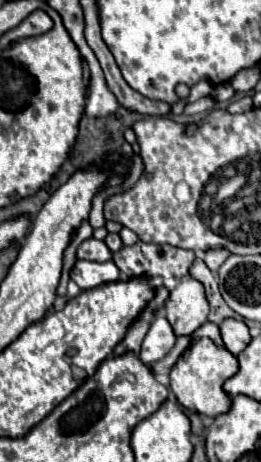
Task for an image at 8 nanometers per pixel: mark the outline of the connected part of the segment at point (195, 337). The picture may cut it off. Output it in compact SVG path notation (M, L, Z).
M205 322L201 328L197 328L191 334L189 348L181 354L181 358L175 362L175 366L169 372L171 390L177 396L177 400L191 412L199 412L211 418L229 410L229 396L223 392L223 382L239 370L237 358L229 354L229 350L225 350L221 342L213 342L213 340L221 340L219 328L211 322Z

